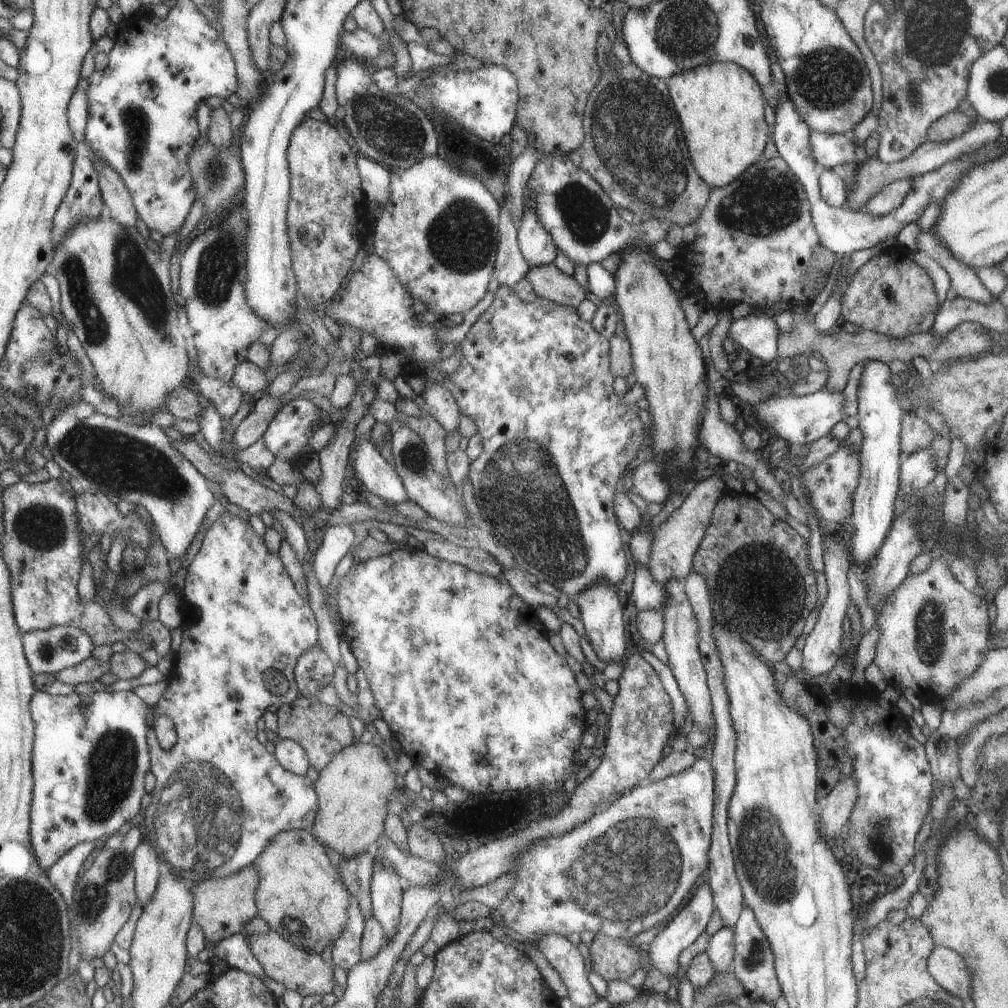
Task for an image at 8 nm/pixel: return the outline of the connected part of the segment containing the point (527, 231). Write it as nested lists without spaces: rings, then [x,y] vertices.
[[[525,189],[522,200],[522,217],[516,227],[518,247],[528,266],[538,267],[549,264],[555,258],[558,250],[552,236],[541,226],[535,209],[530,207],[525,199]]]

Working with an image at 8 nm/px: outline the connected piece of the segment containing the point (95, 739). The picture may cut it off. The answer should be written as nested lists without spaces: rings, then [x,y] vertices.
[[[75,690],[68,695],[51,695],[45,691],[37,691],[31,703],[32,716],[36,722],[36,739],[34,740],[34,803],[32,804],[32,825],[31,836],[34,844],[35,854],[44,869],[49,870],[58,860],[62,859],[70,850],[73,850],[82,842],[98,841],[103,842],[107,837],[119,832],[123,832],[129,825],[137,823],[141,815],[141,800],[145,793],[150,794],[156,787],[156,777],[152,770],[152,760],[150,755],[150,743],[148,740],[149,731],[152,729],[159,744],[164,750],[170,749],[178,740],[174,720],[169,716],[155,714],[155,706],[147,704],[134,690],[119,691],[114,693],[97,692],[92,695],[81,696]]]

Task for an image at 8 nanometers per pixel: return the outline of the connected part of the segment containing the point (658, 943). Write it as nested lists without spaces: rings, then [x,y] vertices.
[[[699,884],[699,888],[695,888],[693,895],[688,898],[677,916],[672,916],[671,920],[663,927],[663,930],[645,946],[644,954],[647,954],[650,960],[650,967],[654,967],[665,976],[676,974],[677,956],[681,950],[687,948],[699,934],[704,932],[707,923],[709,922],[711,913],[713,912],[714,904],[712,901],[711,889],[708,884]]]

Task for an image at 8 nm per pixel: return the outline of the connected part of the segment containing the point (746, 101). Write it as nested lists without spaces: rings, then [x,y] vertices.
[[[731,61],[706,62],[699,68],[669,75],[665,81],[671,88],[671,100],[675,100],[675,110],[679,112],[679,122],[686,135],[691,162],[703,182],[711,188],[723,187],[736,176],[742,174],[750,164],[761,158],[761,150],[767,142],[767,124],[763,120],[763,94],[754,76],[743,67]]]

